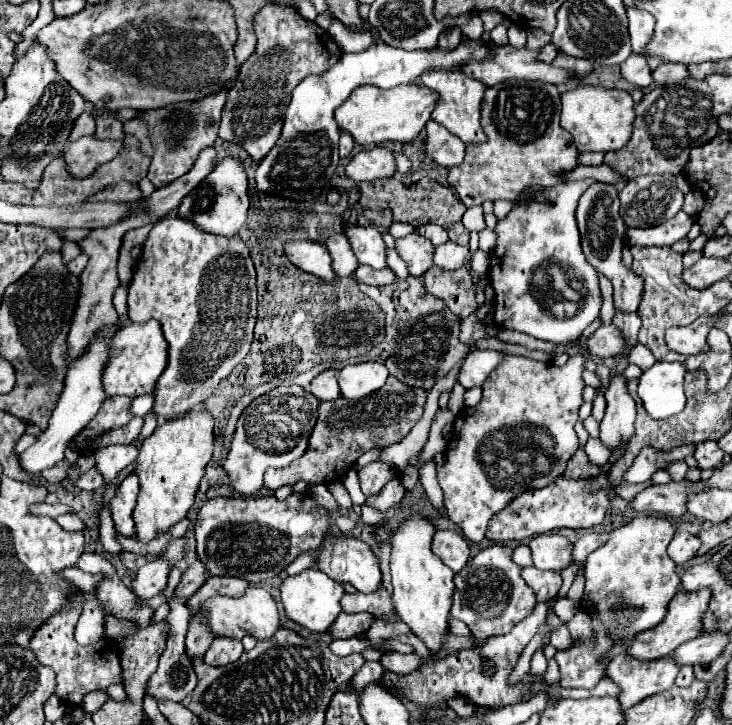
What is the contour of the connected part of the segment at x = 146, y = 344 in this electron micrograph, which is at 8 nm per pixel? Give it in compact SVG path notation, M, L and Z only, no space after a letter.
M158 321L146 323L128 323L124 325L116 337L110 341L108 363L102 371L102 385L108 397L126 395L126 397L140 397L152 393L160 373L164 371L164 361L168 361L168 345L164 343L164 335L160 335Z

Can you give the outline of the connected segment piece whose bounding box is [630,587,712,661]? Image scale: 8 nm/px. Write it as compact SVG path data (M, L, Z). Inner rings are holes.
M682 587L678 589L678 593L672 597L670 605L668 605L668 617L664 617L664 621L660 625L656 625L654 629L642 631L636 635L636 639L632 641L632 649L630 653L636 659L642 661L652 661L652 659L660 659L666 655L672 655L682 643L698 637L704 629L702 625L702 617L704 617L704 609L708 609L708 601L712 597L712 589L698 589L696 593L688 593Z

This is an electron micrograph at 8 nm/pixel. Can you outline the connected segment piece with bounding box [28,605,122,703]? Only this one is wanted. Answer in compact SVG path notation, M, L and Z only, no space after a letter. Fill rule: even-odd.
M68 605L68 609L60 609L60 613L54 613L48 621L44 621L44 625L40 625L40 629L36 629L34 637L32 637L32 651L36 655L36 659L42 665L50 665L56 673L56 695L64 701L64 703L82 703L84 695L96 689L106 689L114 683L122 683L120 677L120 653L118 653L118 643L114 643L112 639L104 637L100 639L96 645L92 647L82 647L76 643L74 639L74 627L78 623L80 617L80 605Z

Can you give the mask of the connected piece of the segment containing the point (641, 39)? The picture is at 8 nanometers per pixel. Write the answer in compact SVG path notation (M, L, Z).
M628 9L628 31L632 39L632 51L644 55L644 49L654 33L654 17L640 9Z

